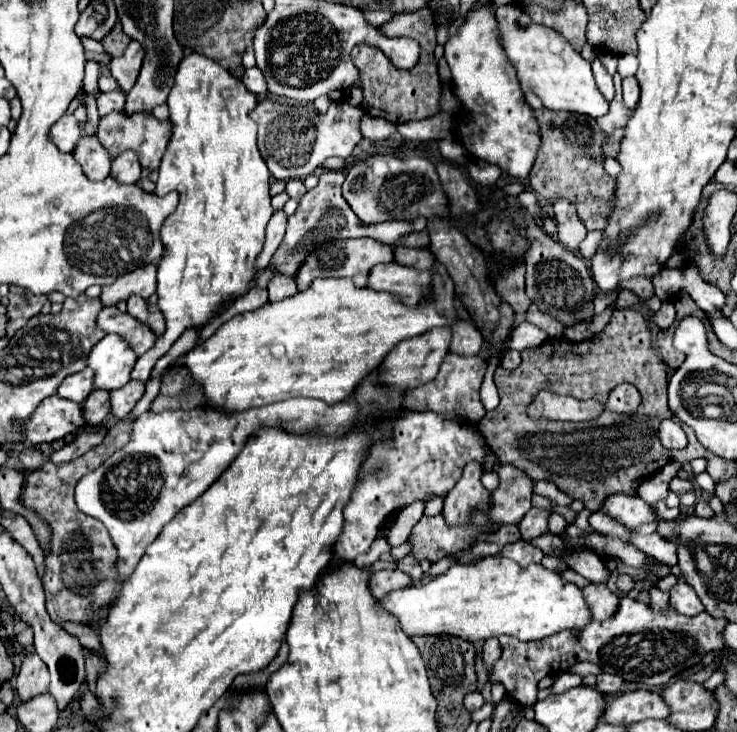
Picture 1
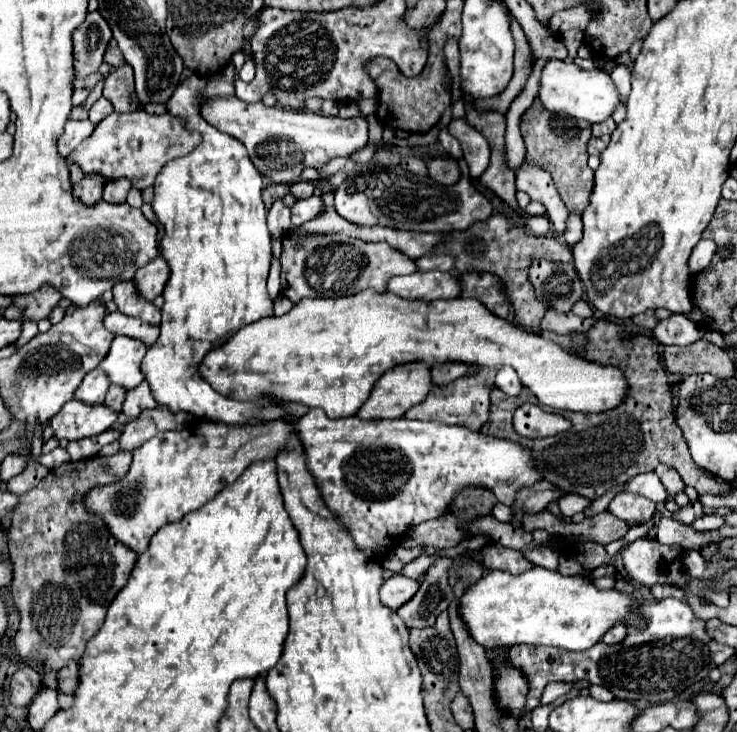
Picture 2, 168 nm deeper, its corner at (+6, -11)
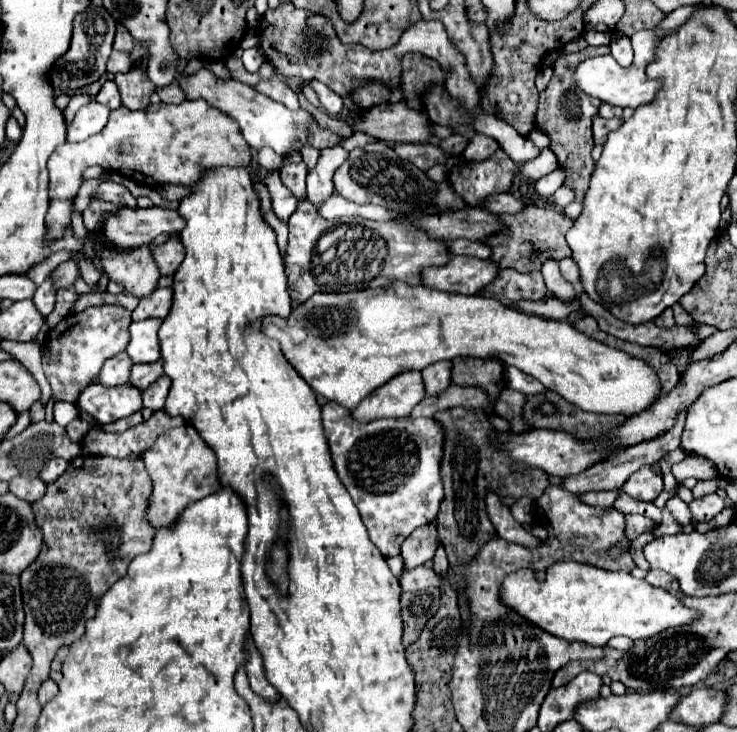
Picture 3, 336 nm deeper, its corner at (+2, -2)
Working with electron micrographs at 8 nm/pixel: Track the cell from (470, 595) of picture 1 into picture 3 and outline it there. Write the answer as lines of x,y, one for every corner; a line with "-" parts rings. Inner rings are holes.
579,562
553,564
545,582
537,582
529,568
509,574
501,586
501,602
553,636
589,646
607,646
613,636
629,636
631,640
653,638
661,630
699,618
699,612
683,606
671,592
637,580
629,572
607,572

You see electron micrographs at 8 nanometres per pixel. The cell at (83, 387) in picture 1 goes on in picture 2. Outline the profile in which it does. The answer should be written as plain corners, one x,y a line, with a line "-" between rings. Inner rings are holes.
93,369
85,375
83,383
77,387
75,391
75,399
77,401
83,401
83,403
103,403
105,399
105,393
109,389
109,381
107,381
107,375
99,369

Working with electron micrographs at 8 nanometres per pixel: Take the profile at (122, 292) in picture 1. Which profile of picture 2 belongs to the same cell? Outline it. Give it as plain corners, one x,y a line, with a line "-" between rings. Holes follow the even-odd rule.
157,255
151,263
147,263
145,267
137,269
133,283
137,287
137,293
147,299
153,301
157,295
163,293
163,287
169,279
169,267
165,263
165,259
161,259
161,255

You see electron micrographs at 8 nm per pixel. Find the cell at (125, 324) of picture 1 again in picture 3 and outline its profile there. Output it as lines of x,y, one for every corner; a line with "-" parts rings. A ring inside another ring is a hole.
157,288
149,298
143,298
141,304
133,310
133,320
145,318
165,318
171,310
173,288

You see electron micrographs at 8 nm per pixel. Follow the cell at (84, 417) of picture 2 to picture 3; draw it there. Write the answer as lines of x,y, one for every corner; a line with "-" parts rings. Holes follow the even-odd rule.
89,384
79,396
79,408
91,414
101,424
127,418
141,410
141,390
131,384
123,386
101,386

